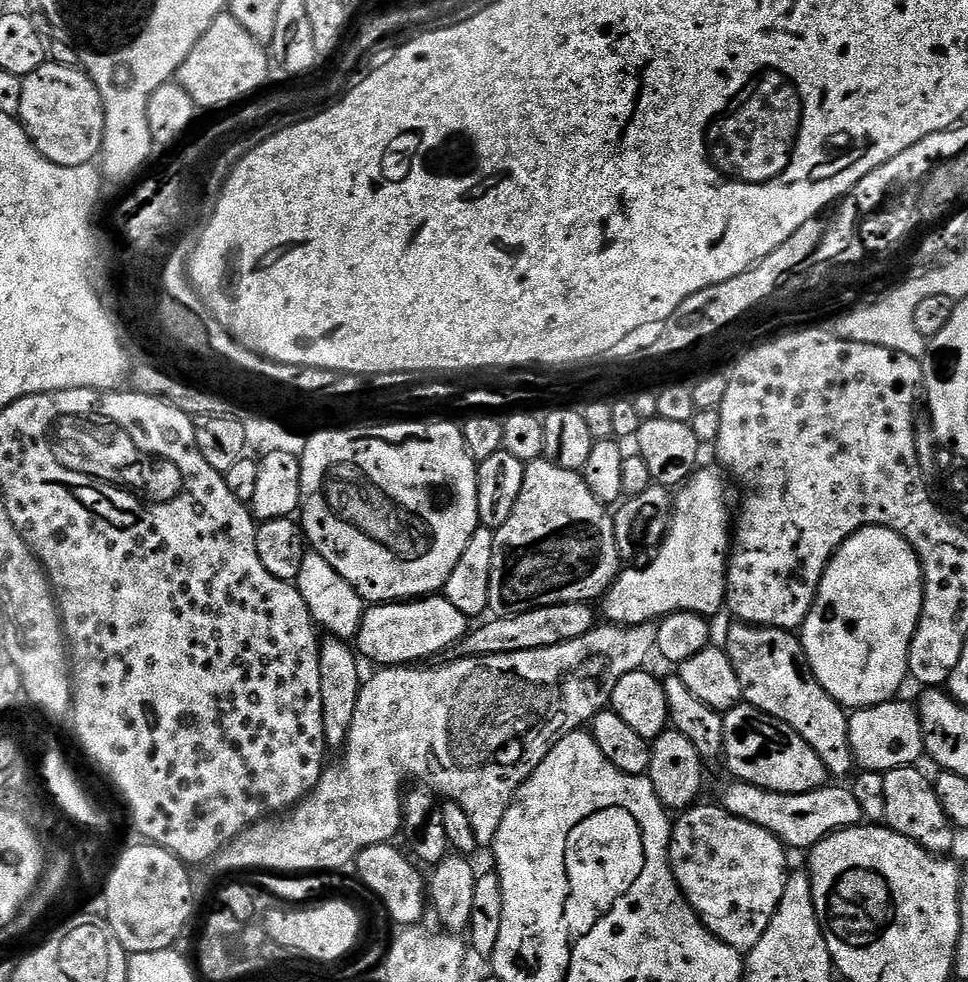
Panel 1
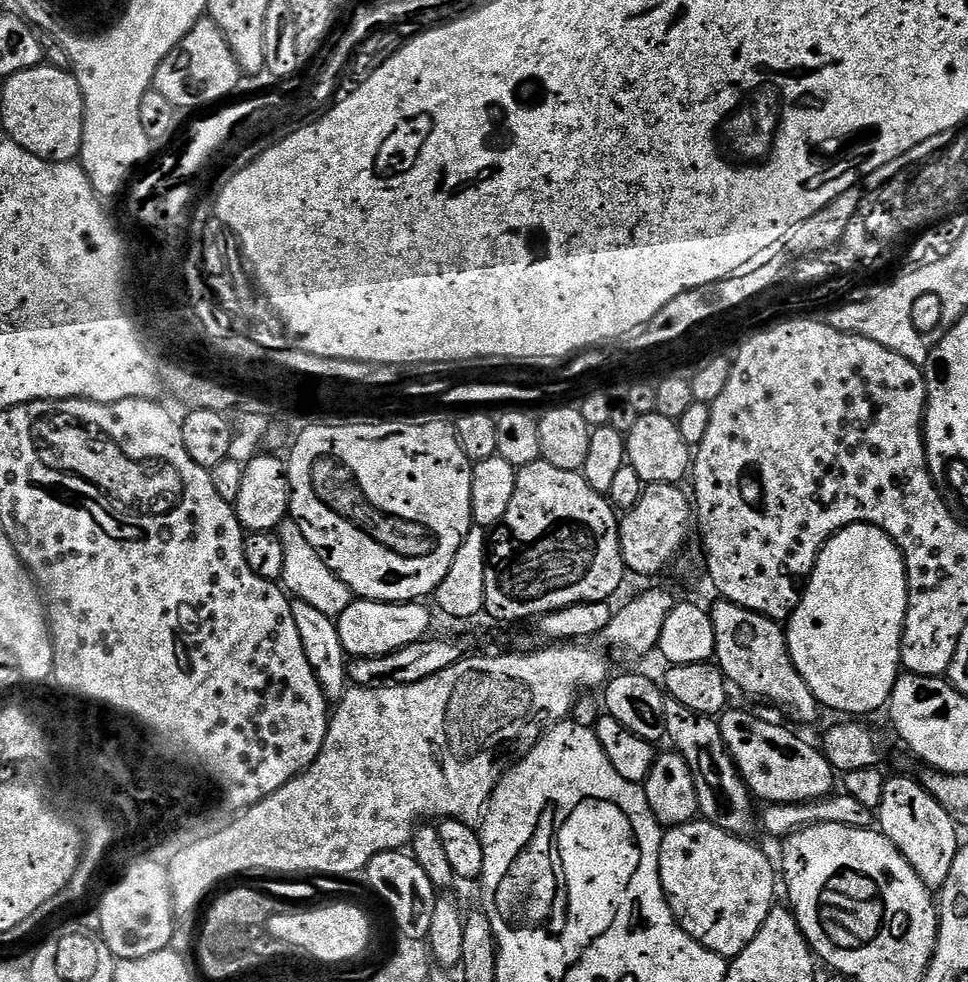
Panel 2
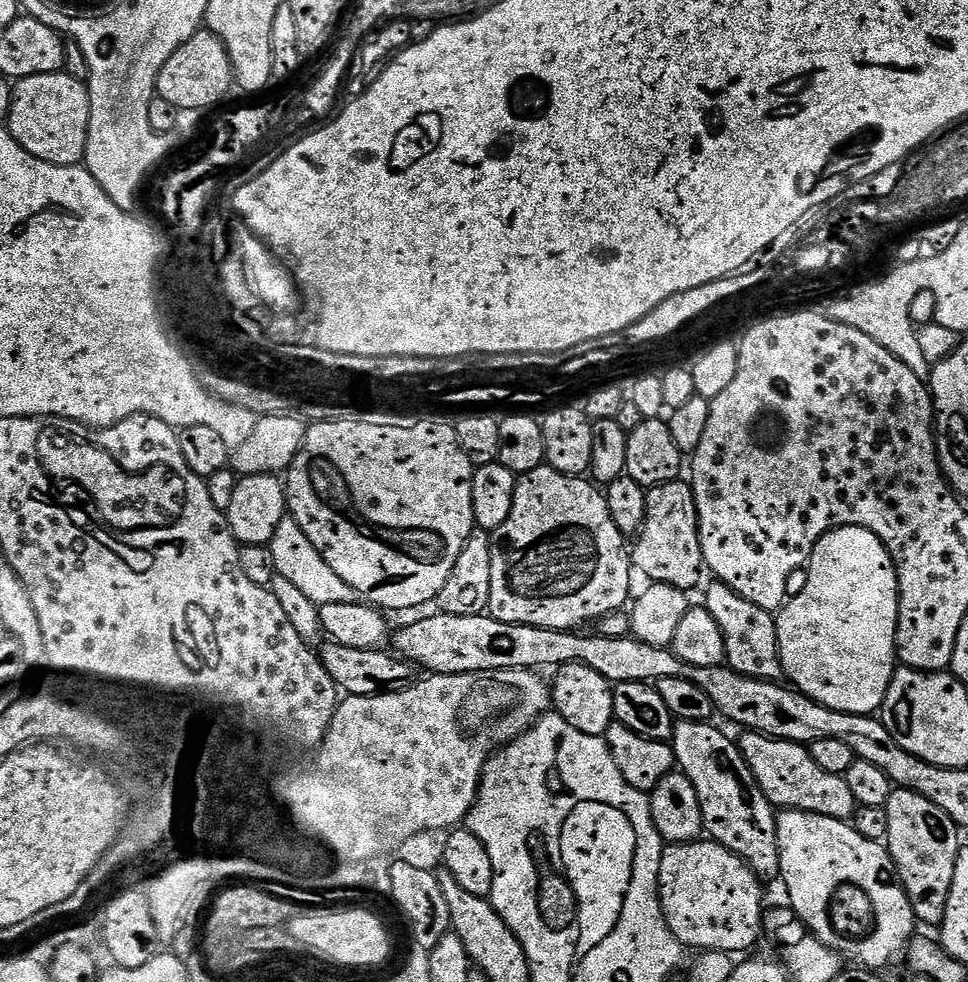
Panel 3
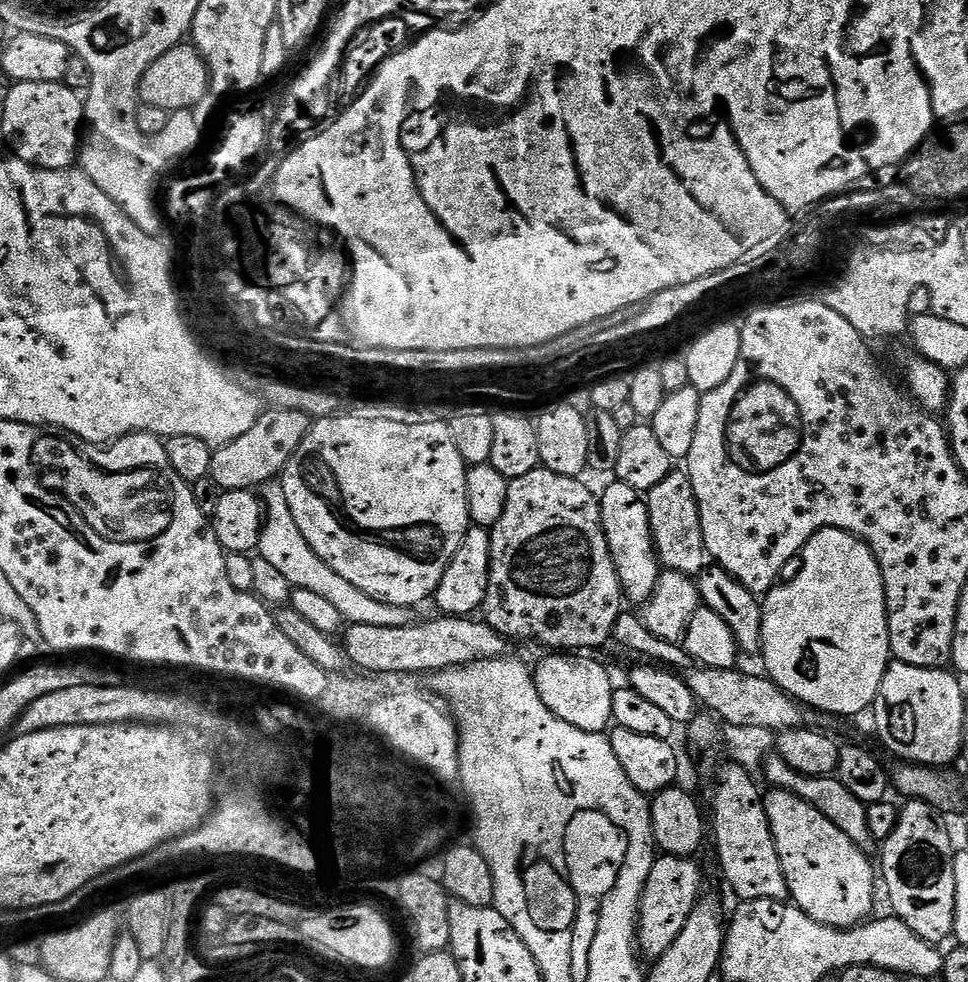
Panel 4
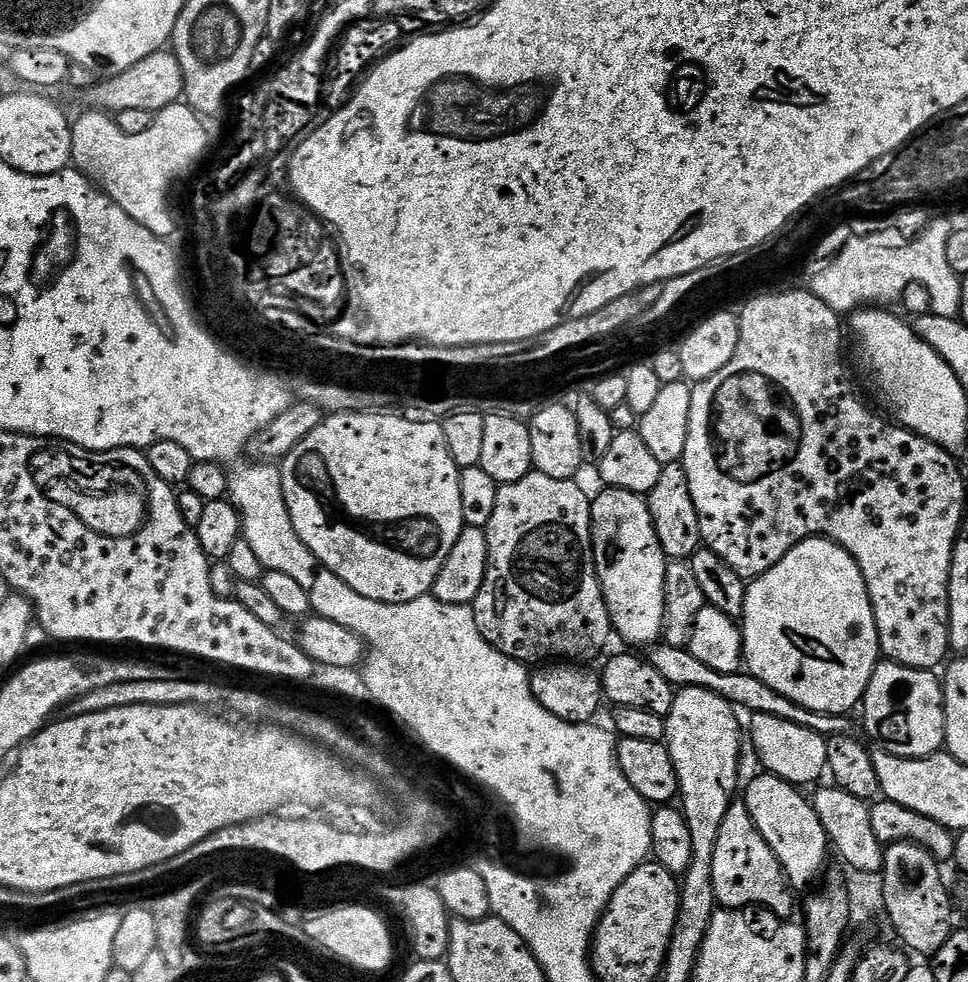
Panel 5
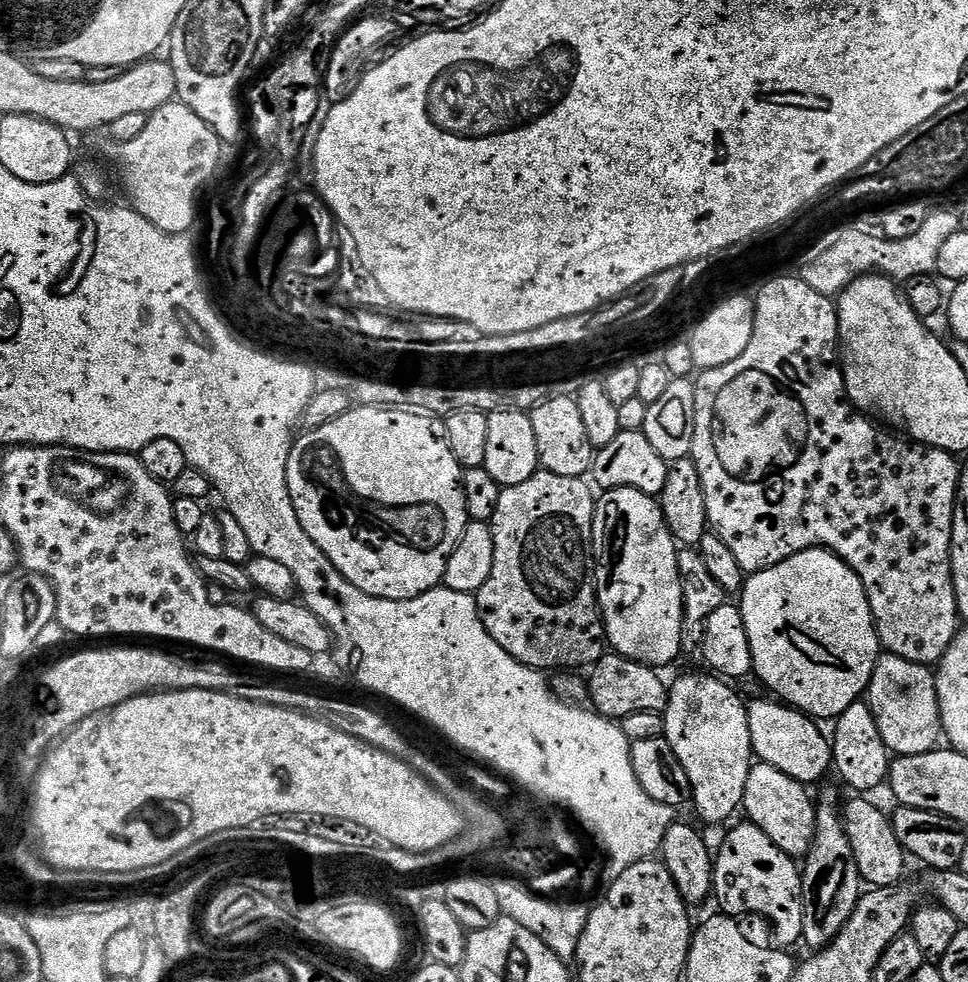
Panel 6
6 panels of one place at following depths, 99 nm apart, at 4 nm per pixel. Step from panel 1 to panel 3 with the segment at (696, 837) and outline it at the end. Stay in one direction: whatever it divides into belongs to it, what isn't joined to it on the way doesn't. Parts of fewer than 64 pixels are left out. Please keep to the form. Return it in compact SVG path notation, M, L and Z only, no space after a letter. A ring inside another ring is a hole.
M701 838L667 845L660 862L664 921L685 949L737 954L755 946L764 920L764 892L760 877L752 873L745 860L715 840Z

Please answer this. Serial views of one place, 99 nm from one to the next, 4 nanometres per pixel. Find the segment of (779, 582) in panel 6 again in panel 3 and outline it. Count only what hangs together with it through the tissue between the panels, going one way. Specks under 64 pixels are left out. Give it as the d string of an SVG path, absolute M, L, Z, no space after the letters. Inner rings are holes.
M833 528L829 530L821 540L812 548L812 557L806 565L808 577L804 580L804 585L800 588L800 593L793 595L785 603L779 612L775 613L776 637L780 647L780 665L784 667L784 676L805 696L811 700L816 700L822 706L842 710L846 714L862 714L870 716L879 713L880 707L884 705L886 690L892 681L898 667L896 658L896 627L900 625L900 587L896 577L896 563L890 558L888 548L876 535L865 528Z

